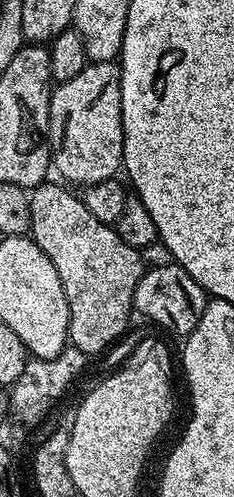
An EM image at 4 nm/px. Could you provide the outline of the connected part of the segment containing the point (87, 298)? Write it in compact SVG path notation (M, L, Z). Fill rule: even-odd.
M46 181L32 188L29 229L39 249L51 257L59 281L63 281L69 310L69 343L94 357L128 329L129 315L134 314L135 285L139 285L147 268L140 250L127 245L116 226L99 220L81 197L73 196L68 186L57 183Z

